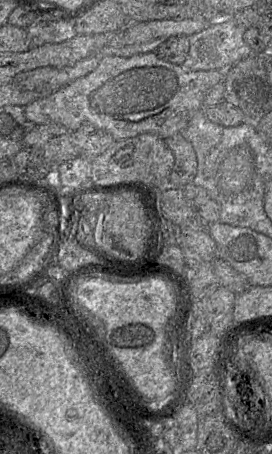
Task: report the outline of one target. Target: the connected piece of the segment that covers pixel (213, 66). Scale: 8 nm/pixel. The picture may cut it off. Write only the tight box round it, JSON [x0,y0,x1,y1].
[182,20,253,71]

